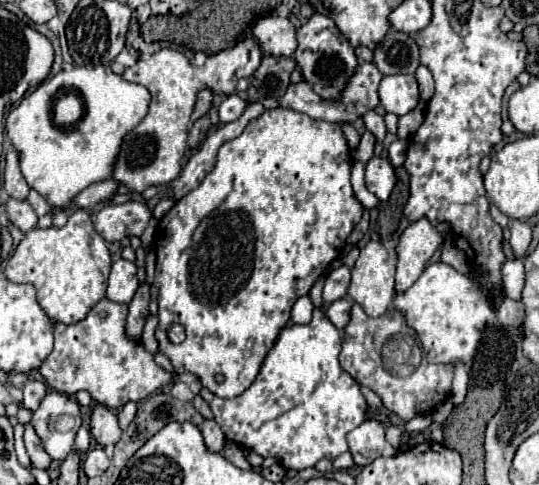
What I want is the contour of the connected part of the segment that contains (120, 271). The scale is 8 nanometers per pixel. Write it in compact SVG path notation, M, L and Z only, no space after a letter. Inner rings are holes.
M117 260L111 266L111 274L109 274L109 286L107 286L107 298L111 302L123 302L127 304L135 290L139 286L137 280L137 266L133 262L127 260Z

